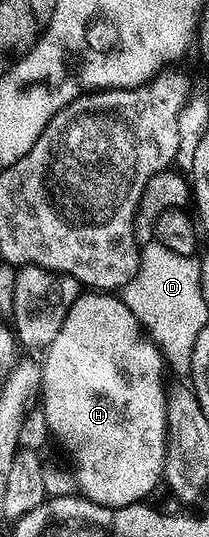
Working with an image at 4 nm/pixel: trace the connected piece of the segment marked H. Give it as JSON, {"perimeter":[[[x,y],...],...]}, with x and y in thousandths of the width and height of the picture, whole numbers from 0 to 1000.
{"perimeter":[[[416,540],[359,557],[330,585],[311,585],[311,600],[292,615],[273,615],[273,629],[254,629],[254,637],[215,652],[215,663],[225,663],[225,672],[201,672],[196,678],[206,689],[196,758],[215,771],[225,801],[258,818],[268,812],[321,832],[325,845],[359,855],[364,873],[354,872],[354,877],[368,881],[368,901],[383,911],[402,909],[392,914],[411,929],[507,946],[593,946],[622,939],[699,933],[703,922],[785,892],[780,877],[799,866],[799,741],[809,730],[804,724],[780,724],[789,672],[756,642],[703,622],[584,555],[512,540]]]}

